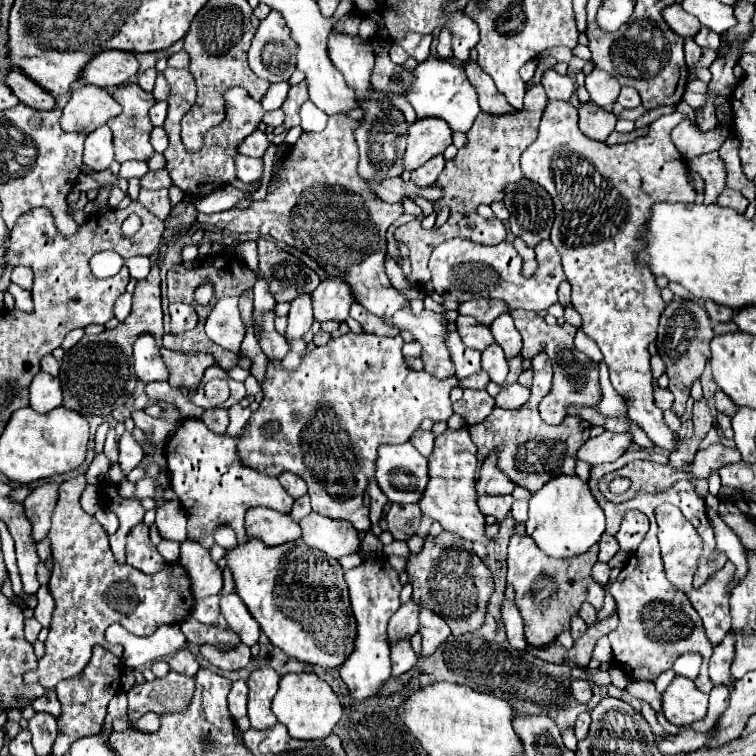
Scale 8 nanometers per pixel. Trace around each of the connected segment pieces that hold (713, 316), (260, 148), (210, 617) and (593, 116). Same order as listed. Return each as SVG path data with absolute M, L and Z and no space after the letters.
M704 302L704 308L706 308L710 320L714 320L714 322L730 322L732 316L734 316L732 308L724 308L724 306L720 306L720 304L716 306L716 304L712 304L712 302Z
M254 130L240 146L238 146L238 152L240 154L244 154L244 156L264 156L264 152L268 150L268 146L270 146L270 142L268 142L268 138L266 138L266 134L264 132L260 132L260 130Z
M208 596L204 600L196 600L192 616L204 624L216 624L220 616L220 606L218 606L218 596Z
M582 104L578 108L578 115L578 126L582 134L590 136L592 140L604 142L616 126L616 116L612 112L596 108L594 104Z

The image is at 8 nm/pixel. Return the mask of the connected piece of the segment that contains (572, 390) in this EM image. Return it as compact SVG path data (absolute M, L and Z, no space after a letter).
M516 310L512 312L512 318L516 322L516 328L522 336L522 358L534 358L540 352L546 352L552 360L554 366L554 384L552 384L552 392L540 402L538 410L540 410L540 418L546 424L560 424L566 416L568 416L568 408L596 408L600 398L602 398L602 388L598 382L598 364L592 362L586 354L582 354L576 346L574 346L574 336L576 336L576 328L572 324L564 324L564 326L548 326L544 322L542 316L538 316L536 312L528 312L528 310Z

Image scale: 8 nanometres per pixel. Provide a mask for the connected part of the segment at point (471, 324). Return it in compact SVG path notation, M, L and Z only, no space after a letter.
M458 316L456 324L458 324L458 334L462 336L462 342L468 348L474 348L474 350L482 352L482 350L486 350L494 342L494 336L492 336L490 328L484 326L484 324L478 324L476 318Z

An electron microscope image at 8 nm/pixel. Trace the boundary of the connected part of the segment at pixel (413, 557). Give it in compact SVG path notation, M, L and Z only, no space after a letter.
M454 532L424 536L424 546L418 554L410 554L406 562L408 582L412 584L412 600L418 606L436 612L452 628L452 636L474 632L484 624L486 606L494 592L492 572L476 556L474 548L462 548L462 538Z

